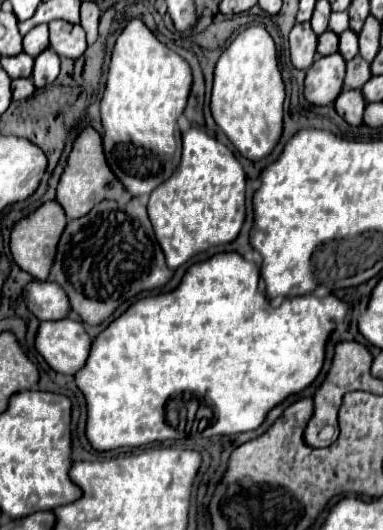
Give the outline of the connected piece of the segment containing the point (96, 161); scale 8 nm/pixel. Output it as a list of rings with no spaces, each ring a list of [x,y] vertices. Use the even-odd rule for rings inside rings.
[[[82,127],[78,137],[74,139],[72,151],[66,159],[66,167],[60,175],[60,181],[56,187],[56,201],[62,205],[68,219],[78,219],[84,213],[88,213],[96,203],[104,199],[118,201],[120,197],[124,197],[124,187],[120,185],[120,181],[112,175],[110,167],[106,165],[98,131],[94,131],[92,127]]]

